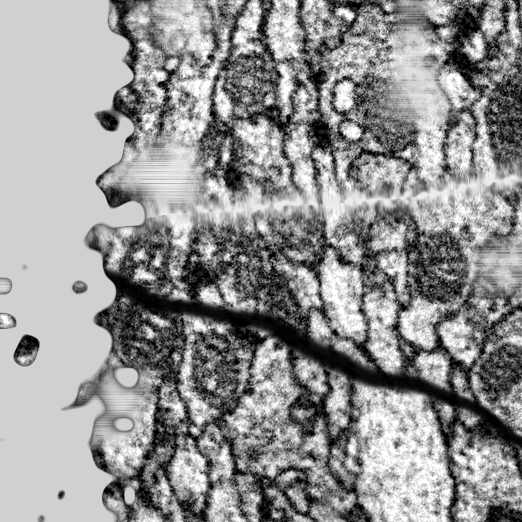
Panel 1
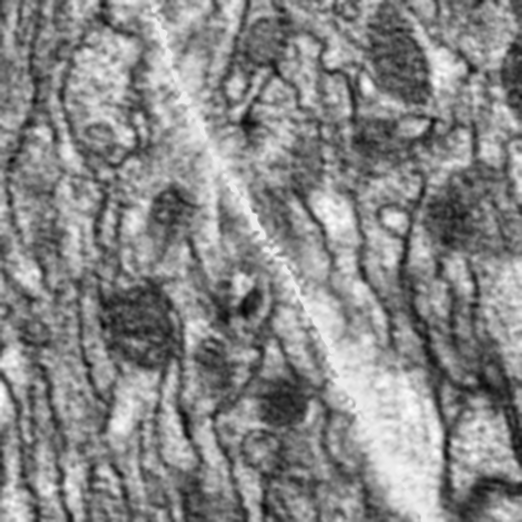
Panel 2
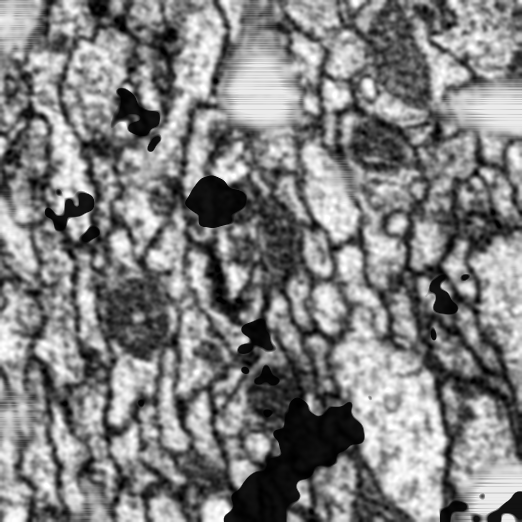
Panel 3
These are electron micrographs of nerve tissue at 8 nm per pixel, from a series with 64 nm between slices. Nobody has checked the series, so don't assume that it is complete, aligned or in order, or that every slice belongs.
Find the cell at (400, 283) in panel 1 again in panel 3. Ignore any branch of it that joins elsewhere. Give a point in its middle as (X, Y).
(399, 225)

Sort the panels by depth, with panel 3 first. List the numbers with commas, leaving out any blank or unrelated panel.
3, 2, 1

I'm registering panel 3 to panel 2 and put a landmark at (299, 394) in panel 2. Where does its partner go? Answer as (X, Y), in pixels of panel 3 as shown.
(295, 387)

